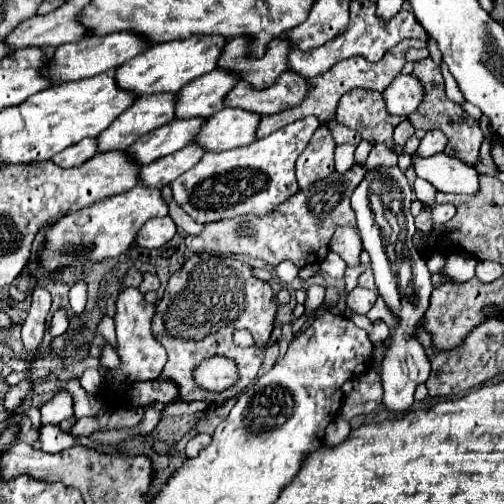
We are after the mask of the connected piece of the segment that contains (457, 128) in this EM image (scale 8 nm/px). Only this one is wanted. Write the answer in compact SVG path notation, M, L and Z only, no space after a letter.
M430 57L414 63L412 77L422 81L422 85L424 85L424 101L416 107L416 113L412 113L412 117L408 117L410 123L414 125L414 129L424 129L424 131L442 129L442 133L450 139L450 143L448 143L444 153L452 155L456 159L462 159L464 163L474 167L480 161L480 145L484 141L484 137L480 135L478 121L474 117L470 117L468 113L464 113L464 109L458 103L454 103L454 101L450 101L446 97L446 93L444 93L444 79L442 79L440 67Z

